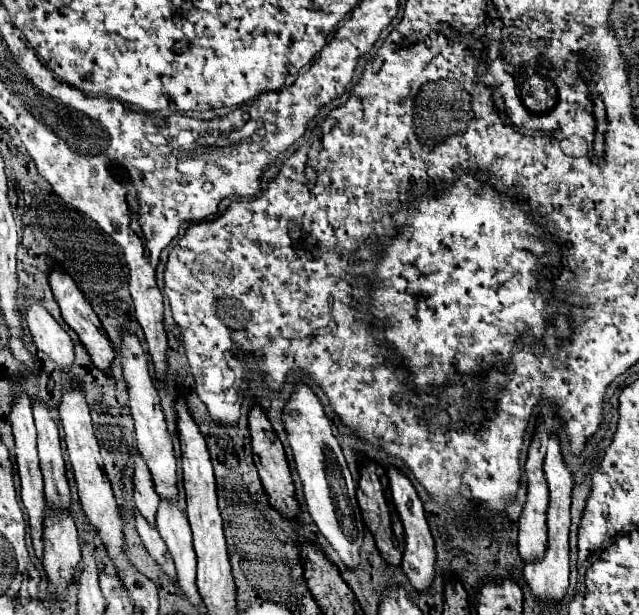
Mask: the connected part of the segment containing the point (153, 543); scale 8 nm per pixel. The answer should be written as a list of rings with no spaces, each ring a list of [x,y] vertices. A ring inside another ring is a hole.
[[[135,509],[135,519],[137,519],[139,537],[141,537],[143,545],[145,545],[145,549],[147,549],[149,555],[161,565],[161,569],[165,571],[165,575],[167,575],[171,581],[177,583],[175,565],[173,565],[173,561],[171,561],[171,555],[169,555],[169,551],[167,551],[167,547],[165,547],[165,541],[163,541],[161,535],[159,535],[159,531],[157,531],[155,527],[151,527],[151,525],[143,519],[143,515],[137,513],[137,509]]]

